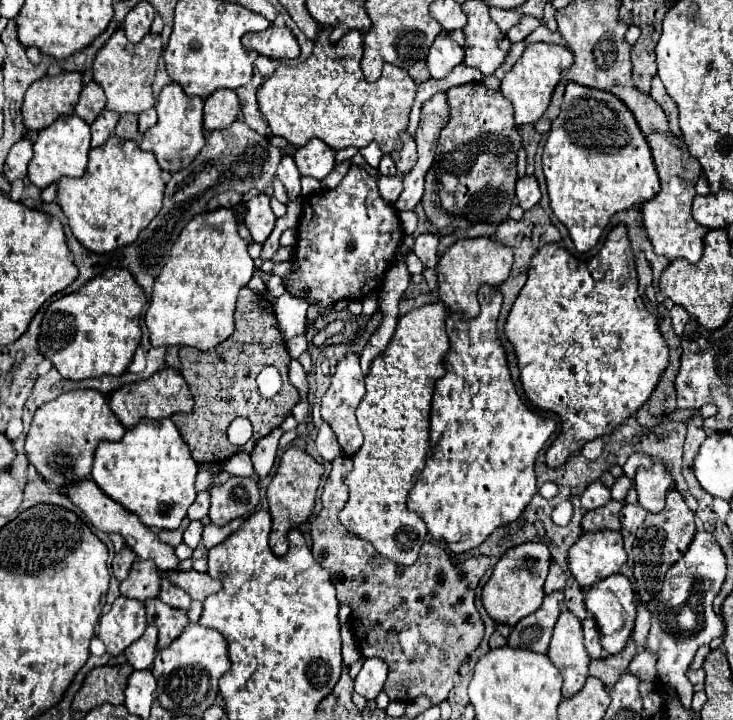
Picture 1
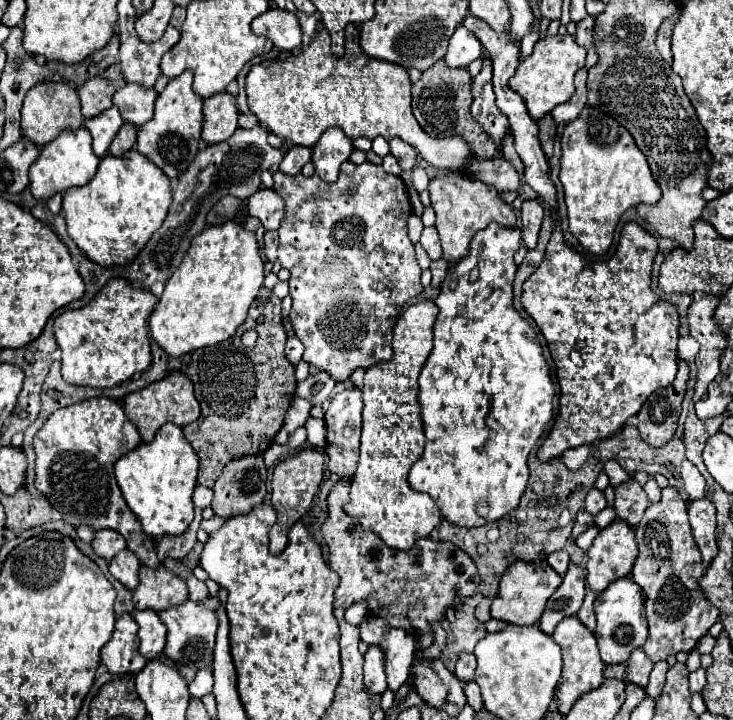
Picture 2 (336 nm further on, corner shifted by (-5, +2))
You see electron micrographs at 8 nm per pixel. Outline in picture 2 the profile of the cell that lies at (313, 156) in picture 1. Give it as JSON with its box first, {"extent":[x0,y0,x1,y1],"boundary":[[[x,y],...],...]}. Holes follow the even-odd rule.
{"extent":[311,128,353,182],"boundary":[[[333,128],[327,130],[319,142],[313,146],[311,162],[315,172],[325,182],[335,182],[339,174],[339,166],[349,158],[353,152],[353,142],[343,134],[343,130]]]}

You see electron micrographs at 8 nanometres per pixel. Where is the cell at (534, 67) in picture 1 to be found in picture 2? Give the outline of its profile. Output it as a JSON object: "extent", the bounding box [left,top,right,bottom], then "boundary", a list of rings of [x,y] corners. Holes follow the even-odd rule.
{"extent":[509,34,585,120],"boundary":[[[557,34],[557,36],[545,36],[537,40],[533,54],[525,60],[519,62],[515,76],[509,80],[511,90],[515,90],[533,120],[543,118],[547,112],[551,112],[557,104],[567,102],[575,90],[573,78],[579,68],[585,66],[585,48],[575,42],[573,36],[569,34]]]}

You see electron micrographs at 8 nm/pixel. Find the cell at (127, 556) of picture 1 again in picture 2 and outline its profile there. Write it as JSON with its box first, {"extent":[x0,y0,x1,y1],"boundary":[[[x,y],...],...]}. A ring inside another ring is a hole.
{"extent":[93,530,127,560],"boundary":[[[97,530],[97,536],[93,540],[93,548],[105,560],[113,560],[121,550],[127,548],[127,542],[115,530]]]}

